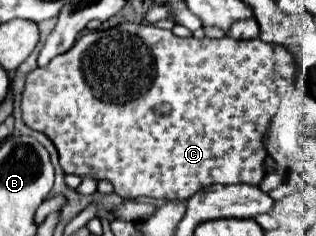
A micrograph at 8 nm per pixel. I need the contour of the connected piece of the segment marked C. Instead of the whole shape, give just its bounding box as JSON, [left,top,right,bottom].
[21,24,297,200]

